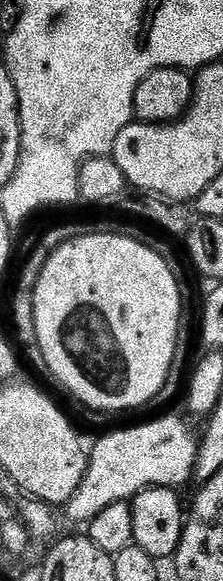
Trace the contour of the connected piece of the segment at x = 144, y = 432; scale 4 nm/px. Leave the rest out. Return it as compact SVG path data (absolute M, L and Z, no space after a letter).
M176 414L152 419L156 420L125 432L108 432L93 448L91 445L82 486L74 490L66 505L70 523L87 525L99 512L106 510L106 506L114 506L114 502L131 501L147 488L179 489L180 484L193 479L198 436L192 433L189 421L179 420Z

